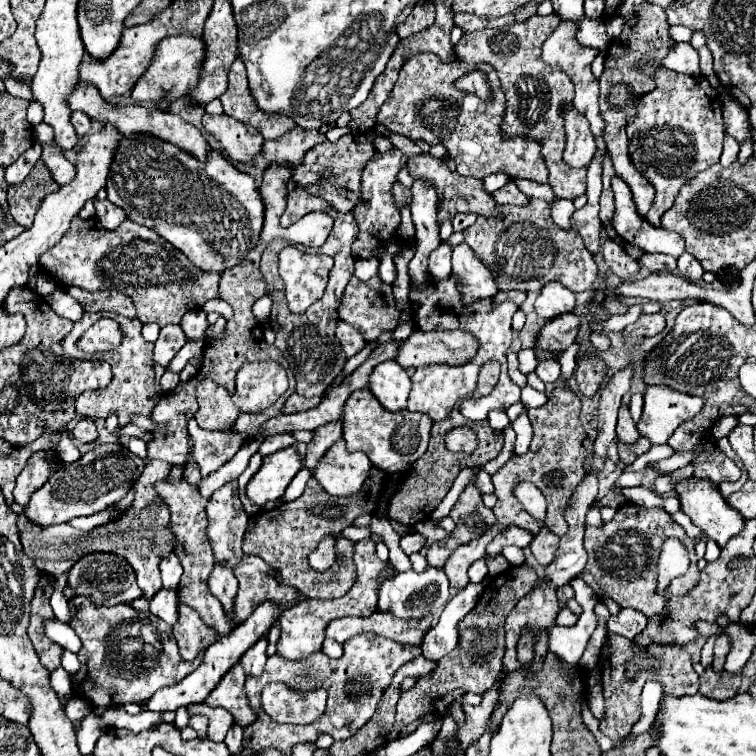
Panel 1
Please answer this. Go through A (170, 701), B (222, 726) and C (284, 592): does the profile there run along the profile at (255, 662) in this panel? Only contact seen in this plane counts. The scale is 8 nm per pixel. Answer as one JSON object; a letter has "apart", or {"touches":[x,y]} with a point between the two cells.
{"A":{"touches":[249,647]},"B":"apart","C":"apart"}

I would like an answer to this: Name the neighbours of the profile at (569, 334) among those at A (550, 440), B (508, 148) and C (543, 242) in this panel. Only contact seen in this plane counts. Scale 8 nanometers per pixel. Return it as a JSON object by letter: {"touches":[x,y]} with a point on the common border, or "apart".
{"A":"apart","B":"apart","C":"apart"}

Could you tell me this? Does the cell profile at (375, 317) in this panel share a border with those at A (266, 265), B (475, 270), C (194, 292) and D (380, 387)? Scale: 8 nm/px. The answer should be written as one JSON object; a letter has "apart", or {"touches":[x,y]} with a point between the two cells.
{"A":{"touches":[342,299]},"B":"apart","C":"apart","D":"apart"}

